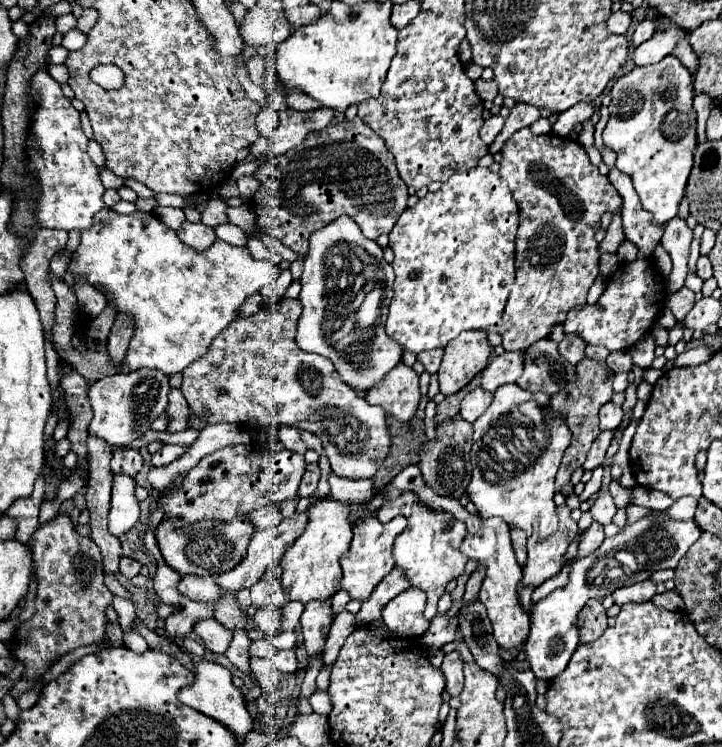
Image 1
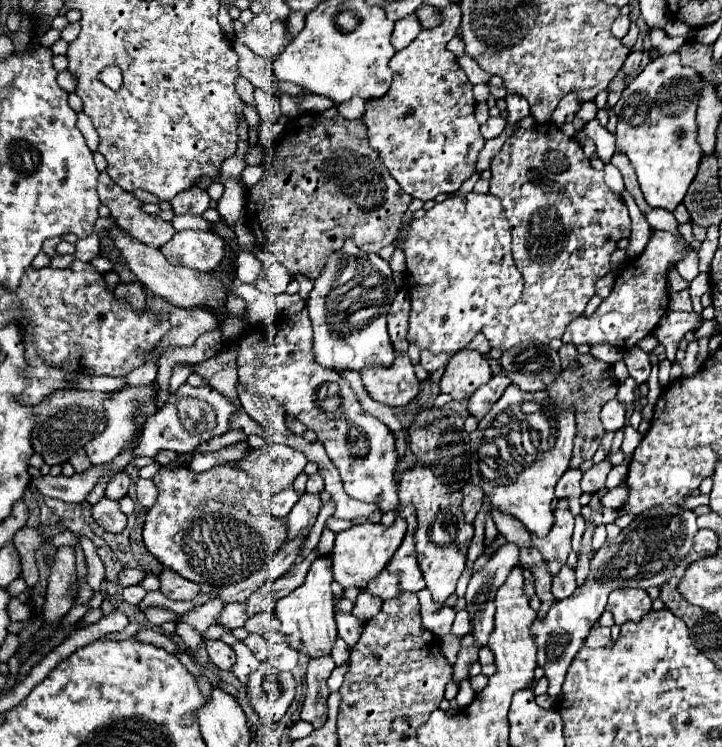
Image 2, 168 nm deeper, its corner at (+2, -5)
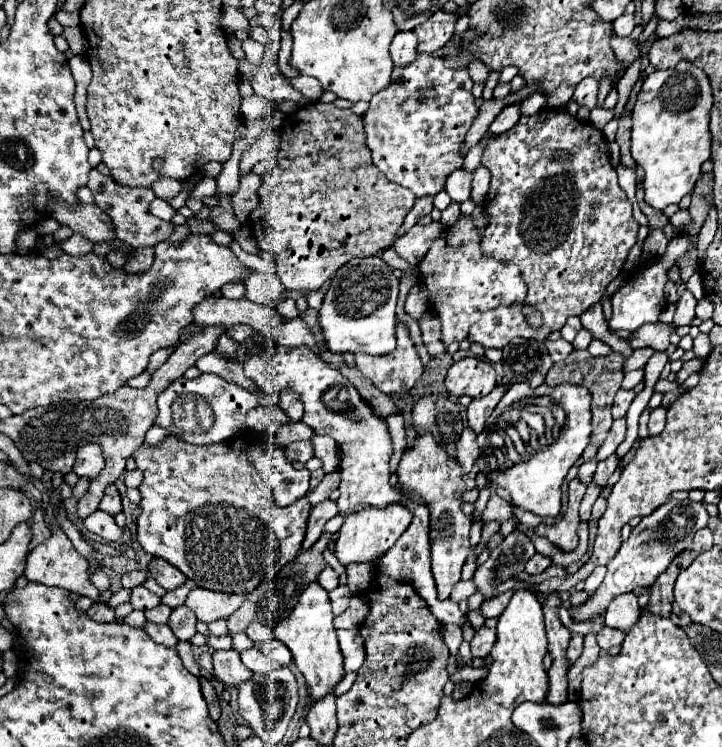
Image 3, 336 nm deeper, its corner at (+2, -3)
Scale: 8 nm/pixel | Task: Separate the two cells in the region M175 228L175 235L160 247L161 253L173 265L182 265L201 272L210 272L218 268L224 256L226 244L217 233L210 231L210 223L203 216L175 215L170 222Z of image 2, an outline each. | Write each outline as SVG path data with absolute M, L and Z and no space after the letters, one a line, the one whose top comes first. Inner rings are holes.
M175 215L170 222L176 232L183 230L210 230L210 223L203 216Z
M183 230L160 247L173 265L182 265L201 272L218 268L224 256L224 237L210 230Z

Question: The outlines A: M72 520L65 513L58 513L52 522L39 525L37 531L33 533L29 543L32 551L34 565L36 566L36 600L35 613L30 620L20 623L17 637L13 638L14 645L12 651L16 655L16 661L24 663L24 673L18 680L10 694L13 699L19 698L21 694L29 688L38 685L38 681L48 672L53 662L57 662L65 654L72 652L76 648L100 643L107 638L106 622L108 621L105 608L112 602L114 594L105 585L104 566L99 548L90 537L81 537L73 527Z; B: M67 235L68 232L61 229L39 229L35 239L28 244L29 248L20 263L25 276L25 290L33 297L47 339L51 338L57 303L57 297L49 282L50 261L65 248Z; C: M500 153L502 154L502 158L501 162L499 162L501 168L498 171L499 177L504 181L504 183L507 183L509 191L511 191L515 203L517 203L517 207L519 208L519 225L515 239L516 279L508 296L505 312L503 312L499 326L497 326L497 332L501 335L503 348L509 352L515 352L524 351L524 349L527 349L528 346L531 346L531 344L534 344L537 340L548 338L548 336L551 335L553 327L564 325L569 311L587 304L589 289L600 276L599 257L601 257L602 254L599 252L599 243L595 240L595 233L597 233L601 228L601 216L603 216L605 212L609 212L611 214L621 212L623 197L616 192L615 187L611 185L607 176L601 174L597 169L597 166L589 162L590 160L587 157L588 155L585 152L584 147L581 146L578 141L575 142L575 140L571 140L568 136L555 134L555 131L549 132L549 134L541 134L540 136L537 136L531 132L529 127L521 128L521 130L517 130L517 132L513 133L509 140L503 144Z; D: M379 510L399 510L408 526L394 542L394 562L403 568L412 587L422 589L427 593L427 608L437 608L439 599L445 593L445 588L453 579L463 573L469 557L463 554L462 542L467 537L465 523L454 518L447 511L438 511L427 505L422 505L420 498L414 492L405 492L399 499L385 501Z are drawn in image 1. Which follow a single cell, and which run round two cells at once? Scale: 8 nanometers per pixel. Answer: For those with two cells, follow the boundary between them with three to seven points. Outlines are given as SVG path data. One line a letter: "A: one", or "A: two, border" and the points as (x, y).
A: one
B: one
C: one
D: one

